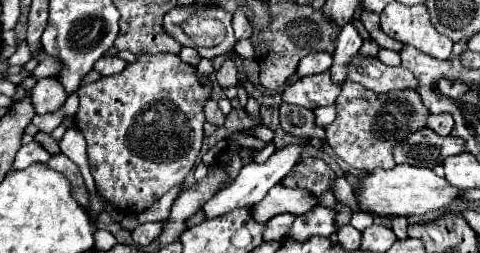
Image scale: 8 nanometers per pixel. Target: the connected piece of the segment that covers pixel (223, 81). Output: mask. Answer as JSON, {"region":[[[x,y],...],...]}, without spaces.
{"region":[[[226,58],[224,64],[222,64],[222,68],[216,72],[216,80],[218,80],[218,84],[222,88],[230,88],[230,86],[236,86],[236,82],[238,82],[236,74],[238,74],[236,62],[232,58]]]}

